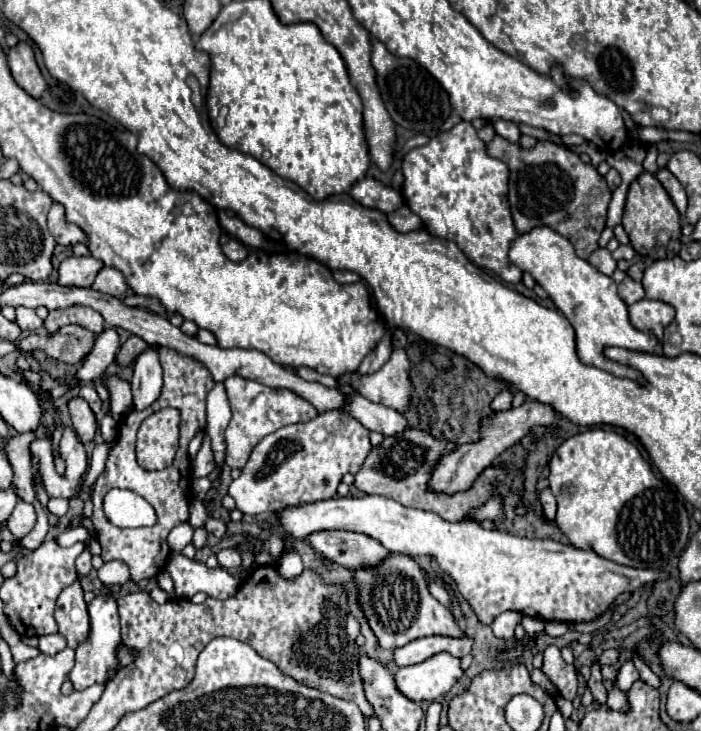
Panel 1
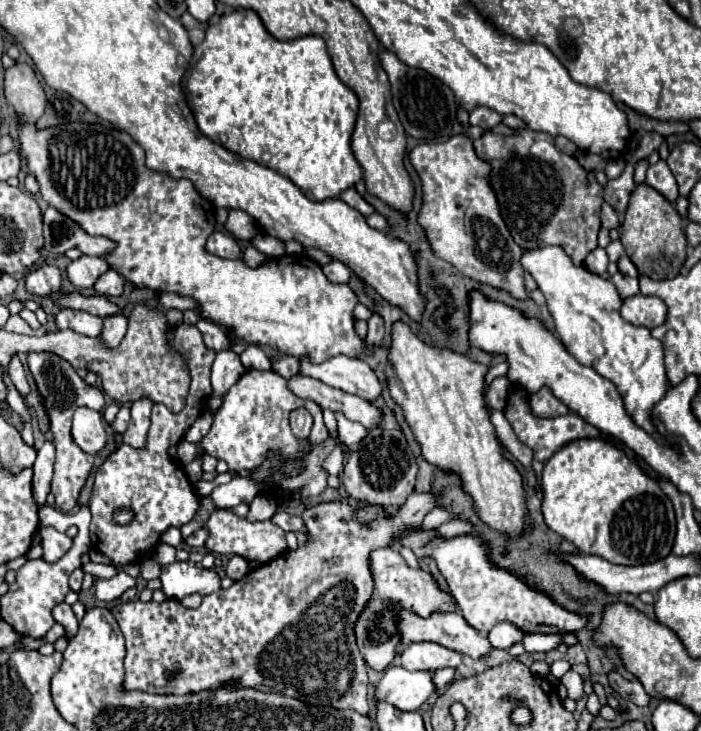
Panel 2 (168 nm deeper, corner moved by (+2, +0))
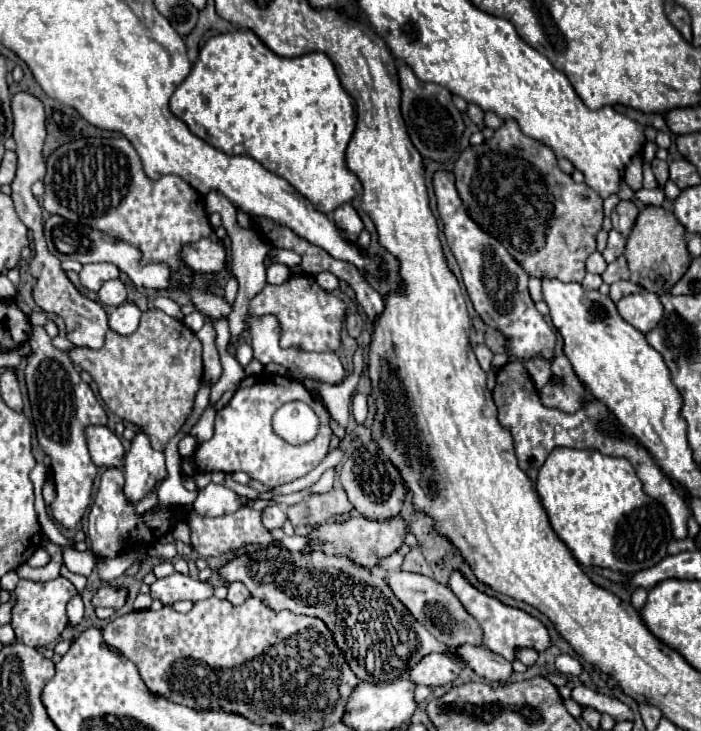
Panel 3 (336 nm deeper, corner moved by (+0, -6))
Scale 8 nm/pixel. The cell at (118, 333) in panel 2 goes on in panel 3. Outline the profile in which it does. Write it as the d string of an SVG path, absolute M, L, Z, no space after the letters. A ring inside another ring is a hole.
M124 303L114 309L114 313L110 315L108 321L116 333L130 335L136 331L136 327L140 323L140 315L142 315L142 311L134 303Z

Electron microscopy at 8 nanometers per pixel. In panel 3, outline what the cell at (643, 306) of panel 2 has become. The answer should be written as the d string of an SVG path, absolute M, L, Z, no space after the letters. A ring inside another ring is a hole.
M636 291L628 297L622 297L616 305L622 319L642 333L652 331L664 313L658 295L650 291Z

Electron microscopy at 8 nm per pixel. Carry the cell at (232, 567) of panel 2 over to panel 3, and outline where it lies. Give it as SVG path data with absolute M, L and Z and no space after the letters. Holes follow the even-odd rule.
M230 583L228 585L228 601L232 603L232 605L242 605L246 599L250 597L250 593L248 593L248 589L246 589L246 585L244 583Z

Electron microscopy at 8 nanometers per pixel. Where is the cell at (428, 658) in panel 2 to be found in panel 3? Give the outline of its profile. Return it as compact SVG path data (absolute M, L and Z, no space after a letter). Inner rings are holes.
M430 653L410 671L410 679L416 685L426 685L434 689L434 687L452 683L460 675L460 671L462 671L462 665L454 663L448 655Z

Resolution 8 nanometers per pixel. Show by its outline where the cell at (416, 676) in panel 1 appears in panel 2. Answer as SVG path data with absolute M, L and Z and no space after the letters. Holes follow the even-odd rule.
M388 667L376 687L376 699L382 699L402 711L416 711L434 691L434 671L406 671Z

